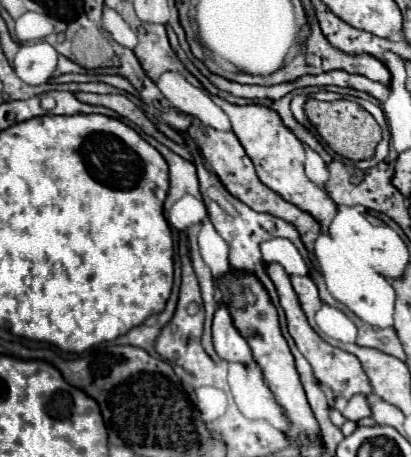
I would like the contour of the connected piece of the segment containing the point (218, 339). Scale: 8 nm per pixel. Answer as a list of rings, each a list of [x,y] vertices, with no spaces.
[[[220,306],[214,314],[212,338],[214,338],[214,350],[222,360],[240,364],[252,362],[250,346],[242,336],[238,336],[238,332],[234,332],[234,324],[230,324],[230,314],[226,312],[226,306]]]

